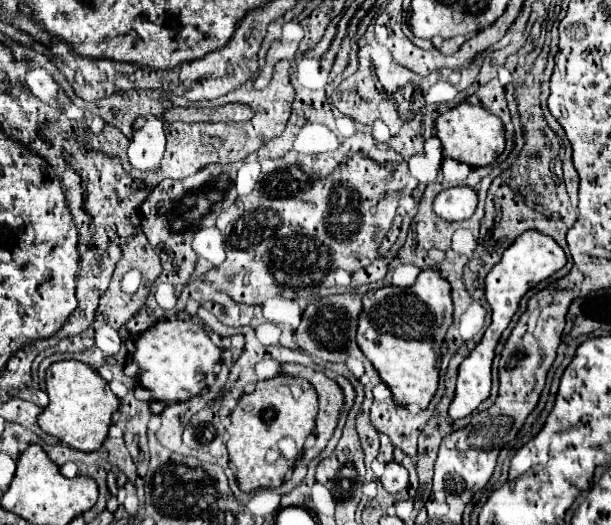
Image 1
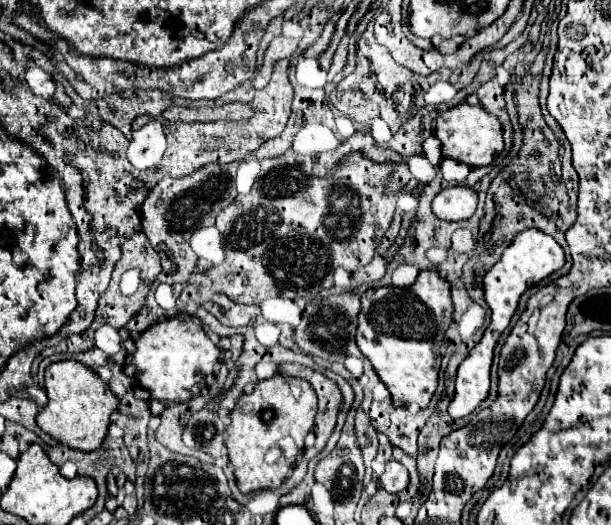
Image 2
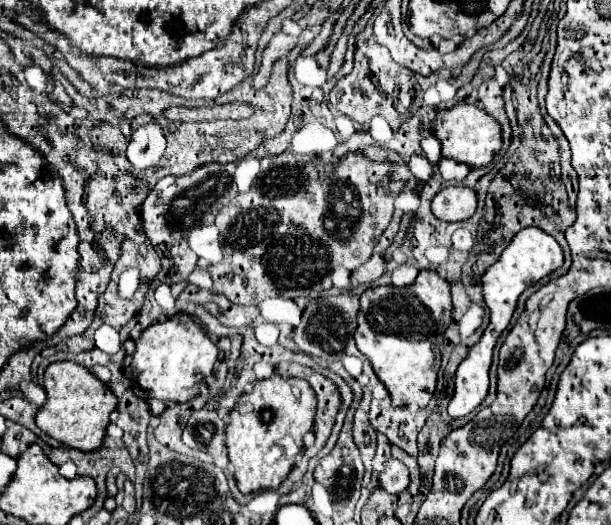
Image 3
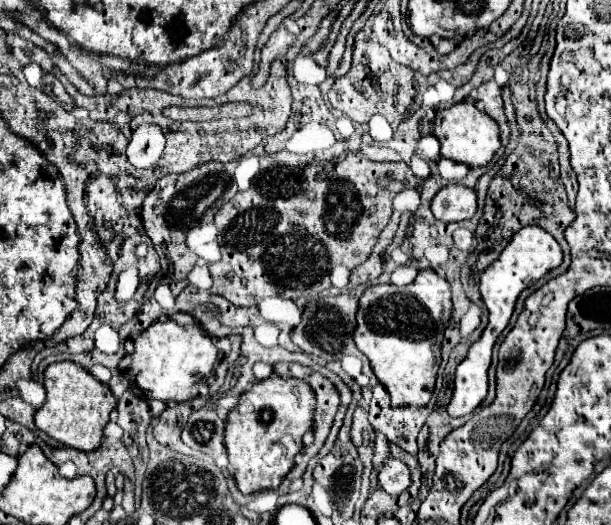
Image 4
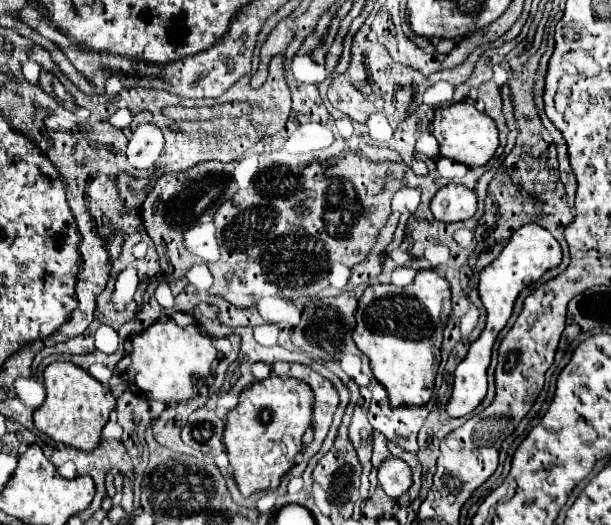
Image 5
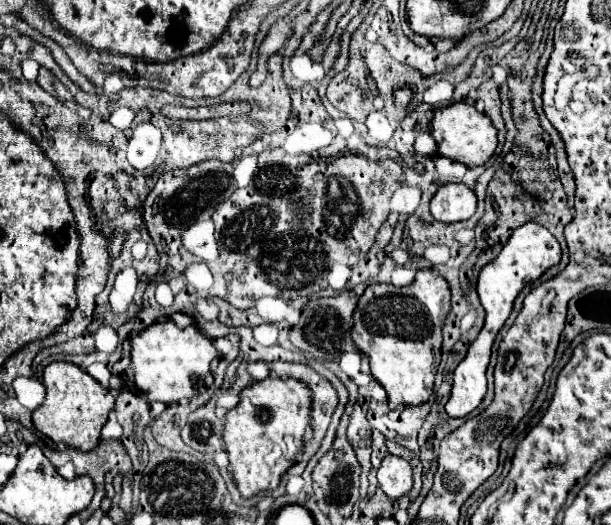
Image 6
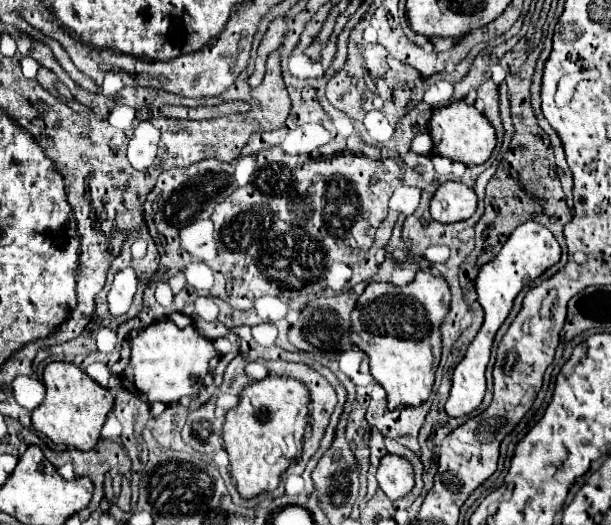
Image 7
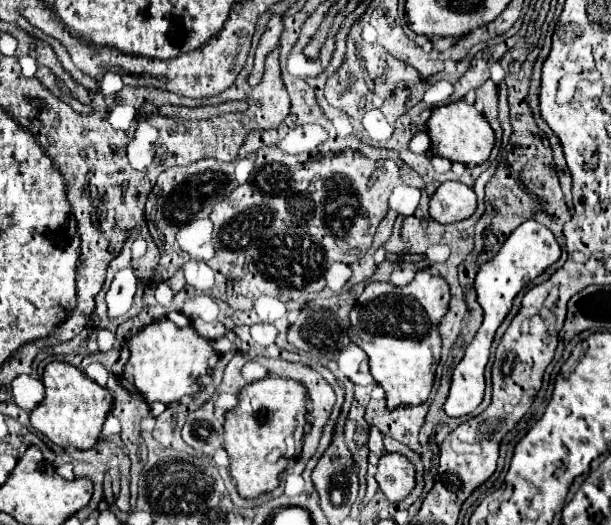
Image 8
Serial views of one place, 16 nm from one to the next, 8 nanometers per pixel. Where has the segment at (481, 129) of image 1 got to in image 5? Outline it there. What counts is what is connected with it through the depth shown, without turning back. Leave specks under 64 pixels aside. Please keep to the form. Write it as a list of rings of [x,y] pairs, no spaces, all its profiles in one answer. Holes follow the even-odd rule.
[[[456,102],[448,108],[438,108],[432,120],[432,136],[438,140],[440,156],[466,166],[484,166],[498,148],[498,130],[492,118],[484,112],[478,112],[468,102]]]

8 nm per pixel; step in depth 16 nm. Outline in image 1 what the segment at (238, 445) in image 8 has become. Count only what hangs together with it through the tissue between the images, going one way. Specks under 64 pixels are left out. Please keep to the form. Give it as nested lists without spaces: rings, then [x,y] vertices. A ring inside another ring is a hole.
[[[274,376],[256,384],[254,392],[244,394],[238,400],[238,406],[232,410],[232,424],[228,426],[228,454],[230,462],[236,466],[236,482],[242,492],[254,492],[260,488],[278,488],[286,472],[294,466],[292,460],[276,456],[274,462],[268,462],[266,456],[270,450],[278,448],[278,442],[286,436],[294,438],[296,446],[302,448],[306,436],[316,426],[318,396],[316,390],[304,378]]]

